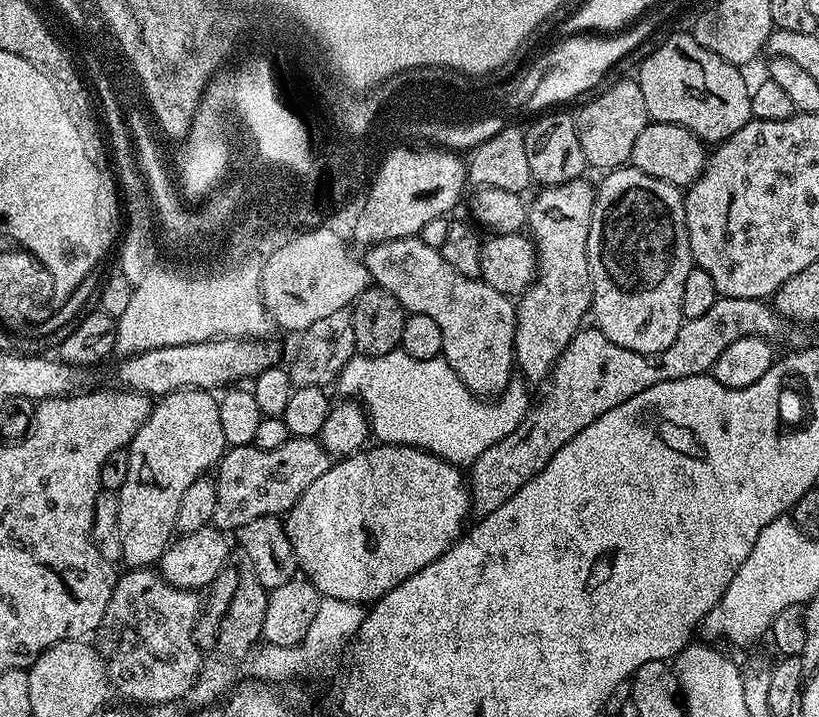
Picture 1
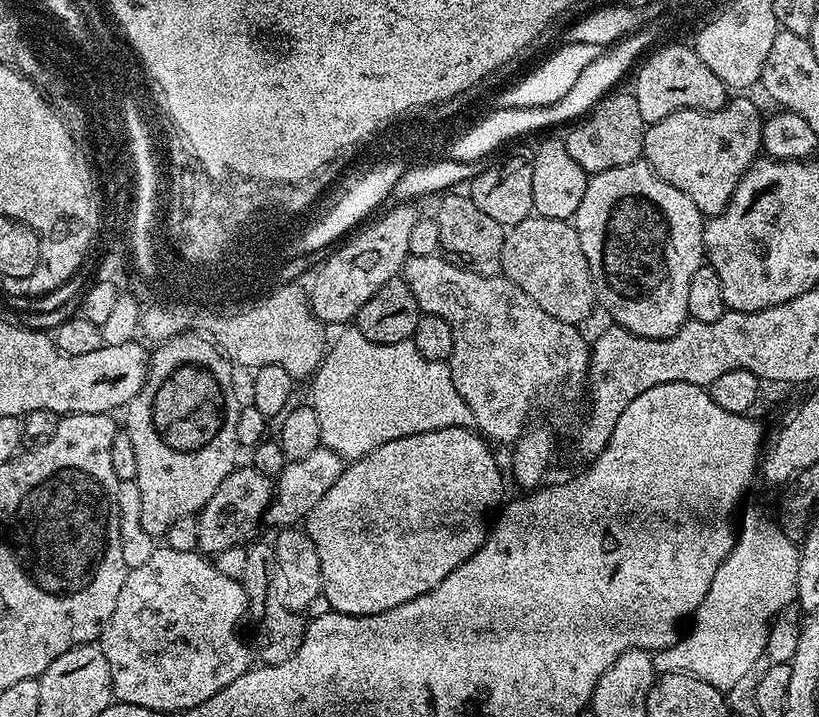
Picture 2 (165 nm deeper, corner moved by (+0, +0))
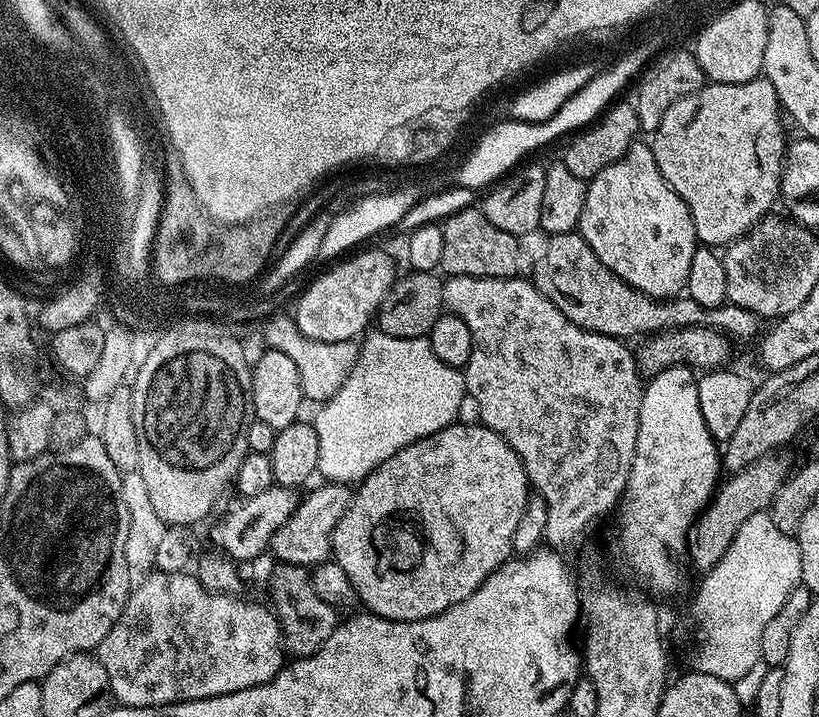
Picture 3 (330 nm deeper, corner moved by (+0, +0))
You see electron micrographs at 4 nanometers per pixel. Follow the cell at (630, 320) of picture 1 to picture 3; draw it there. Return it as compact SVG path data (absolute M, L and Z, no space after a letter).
M643 142L633 144L626 155L606 166L606 170L587 181L587 185L586 206L582 206L578 231L590 250L594 250L604 266L622 278L622 282L634 290L642 290L642 294L653 296L655 300L670 300L681 295L688 286L690 258L694 258L698 247L696 231L686 202L682 202L666 178L662 178L651 147Z

